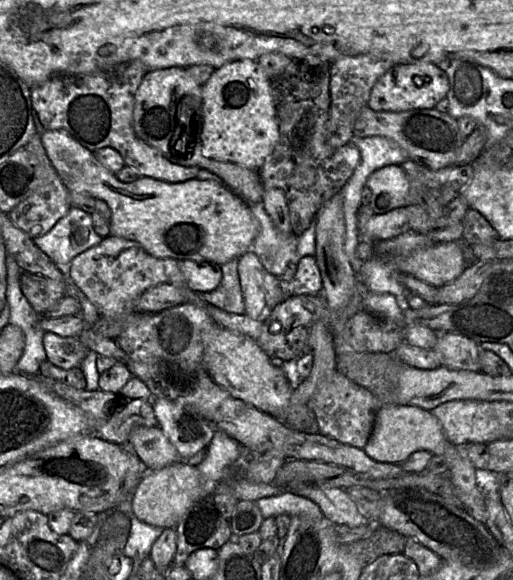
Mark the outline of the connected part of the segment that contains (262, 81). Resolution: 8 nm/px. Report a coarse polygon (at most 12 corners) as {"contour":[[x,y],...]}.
{"contour":[[256,60],[202,86],[202,154],[257,171],[276,148]]}

